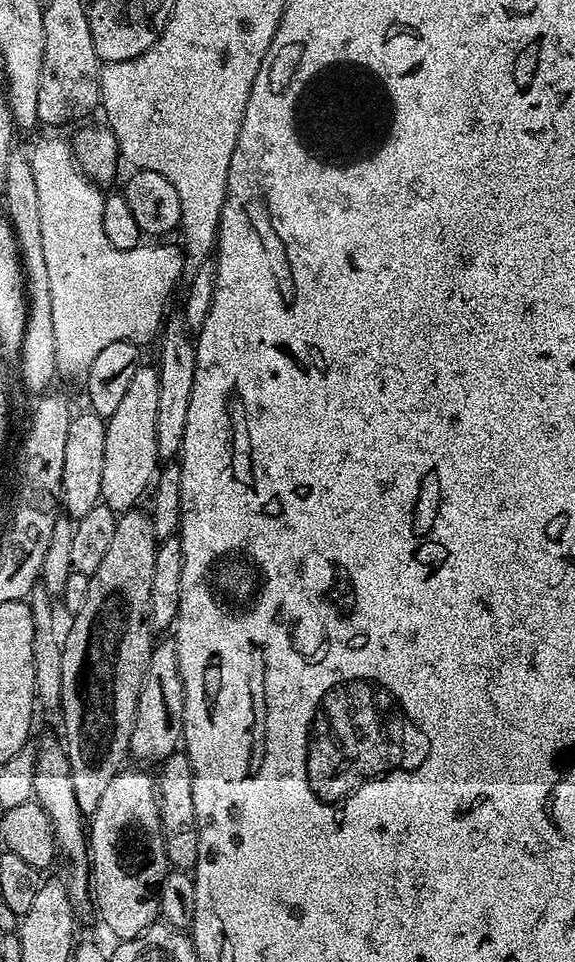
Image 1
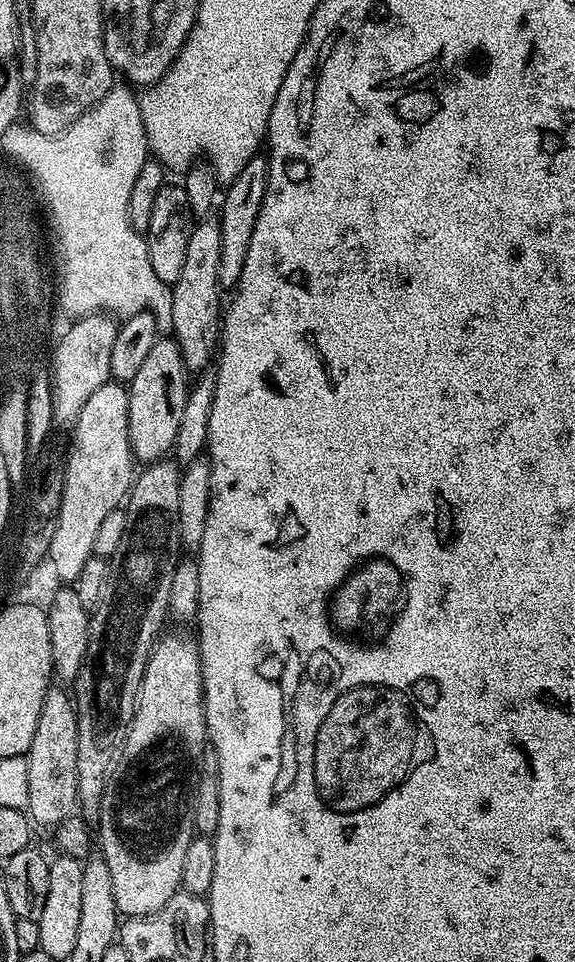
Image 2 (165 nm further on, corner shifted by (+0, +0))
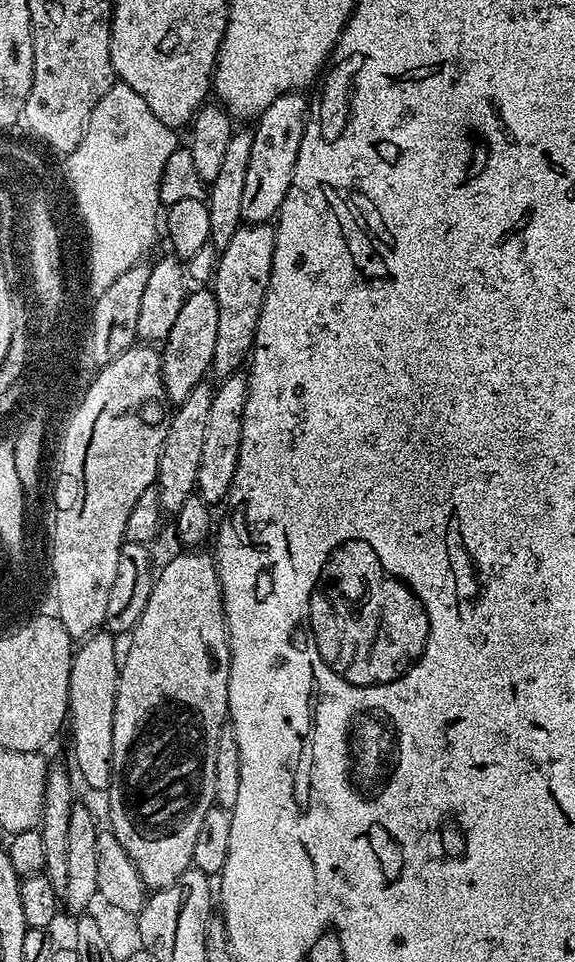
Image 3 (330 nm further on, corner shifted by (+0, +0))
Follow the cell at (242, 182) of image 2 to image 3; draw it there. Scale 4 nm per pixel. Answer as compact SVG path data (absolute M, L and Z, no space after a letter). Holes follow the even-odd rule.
M293 90L274 98L274 102L270 102L270 106L266 106L266 110L260 113L251 129L250 163L246 169L246 183L242 189L244 224L269 223L279 213L286 198L286 190L290 190L290 178L294 174L298 146L302 144L306 117L310 112L310 104L300 96L303 95Z

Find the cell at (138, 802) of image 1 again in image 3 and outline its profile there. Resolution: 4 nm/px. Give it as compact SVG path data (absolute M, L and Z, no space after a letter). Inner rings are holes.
M180 550L173 560L164 564L161 572L155 573L149 601L142 610L141 617L130 632L132 641L128 644L128 653L123 653L120 660L120 677L114 702L114 750L112 751L112 777L106 793L108 799L107 827L122 844L122 849L129 856L145 889L165 888L192 867L194 858L194 841L198 838L198 829L202 826L202 818L206 818L206 810L216 804L214 794L214 757L218 750L218 738L228 720L228 675L230 674L230 650L228 649L228 628L224 625L224 603L220 593L220 579L216 573L216 561L211 551Z

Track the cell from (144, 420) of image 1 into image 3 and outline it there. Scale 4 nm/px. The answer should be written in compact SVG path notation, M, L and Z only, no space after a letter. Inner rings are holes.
M207 287L189 291L182 302L182 310L178 310L178 318L170 329L168 337L162 341L162 382L165 397L173 405L181 404L209 375L214 358L214 341L218 335L218 302L216 296Z

